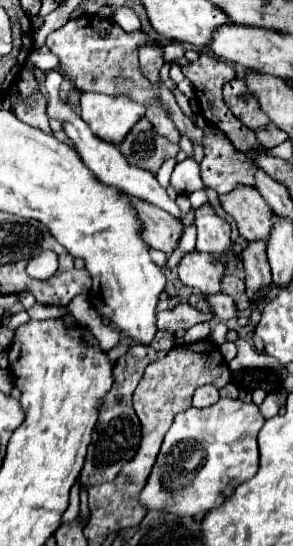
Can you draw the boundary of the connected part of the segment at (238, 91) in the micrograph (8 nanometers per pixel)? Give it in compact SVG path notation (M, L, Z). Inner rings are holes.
M234 79L224 85L224 101L232 109L232 113L250 129L258 129L266 125L270 119L262 113L258 99L250 93L246 81Z

